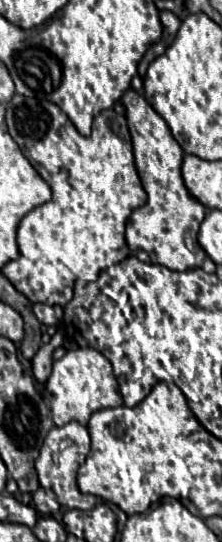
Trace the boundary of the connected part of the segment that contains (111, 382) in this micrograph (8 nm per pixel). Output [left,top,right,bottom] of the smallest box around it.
[45,347,123,427]

